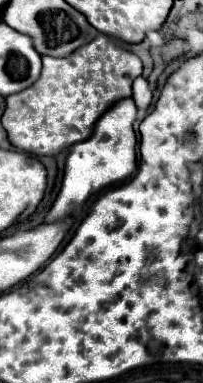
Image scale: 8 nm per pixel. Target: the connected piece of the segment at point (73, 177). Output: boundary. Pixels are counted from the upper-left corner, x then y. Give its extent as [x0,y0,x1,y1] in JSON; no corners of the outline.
[45,97,137,221]

